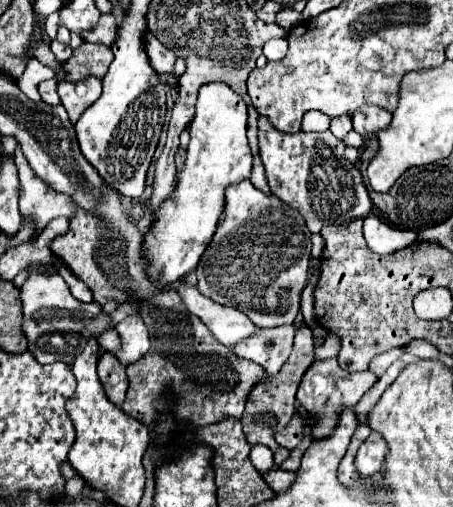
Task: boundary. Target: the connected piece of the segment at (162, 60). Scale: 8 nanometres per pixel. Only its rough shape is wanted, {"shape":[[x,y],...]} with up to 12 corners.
{"shape":[[152,34],[146,38],[150,64],[158,74],[174,74],[176,54]]}

